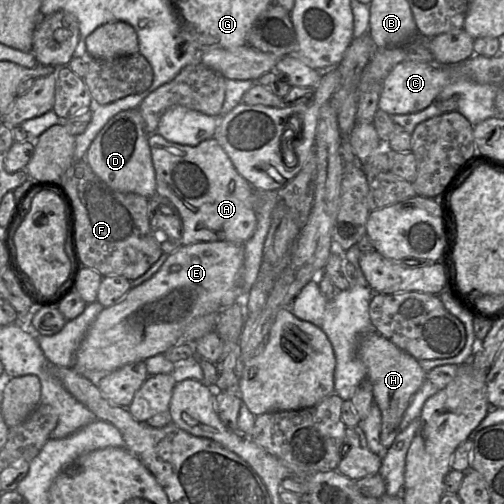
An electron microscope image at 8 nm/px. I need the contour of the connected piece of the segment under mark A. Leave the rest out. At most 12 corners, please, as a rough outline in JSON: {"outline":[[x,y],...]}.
{"outline":[[153,133],[156,193],[182,245],[244,244],[255,189],[215,137],[190,146]]}

